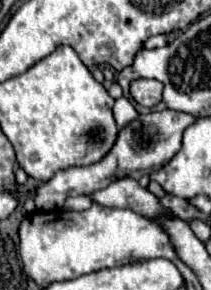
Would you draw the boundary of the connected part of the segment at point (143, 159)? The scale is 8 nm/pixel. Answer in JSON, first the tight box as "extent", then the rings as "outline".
{"extent":[35,110,195,210],"outline":[[[161,110],[161,112],[149,112],[149,114],[139,114],[133,122],[123,126],[117,134],[117,140],[109,154],[101,158],[97,164],[85,166],[85,168],[67,168],[57,172],[47,184],[37,188],[35,194],[35,204],[37,210],[61,210],[65,198],[69,196],[79,196],[87,194],[91,196],[95,190],[107,188],[111,182],[119,178],[135,178],[139,180],[143,174],[151,174],[165,166],[181,148],[181,138],[187,126],[191,126],[195,120],[191,114],[185,112],[175,112],[175,110]]]}

